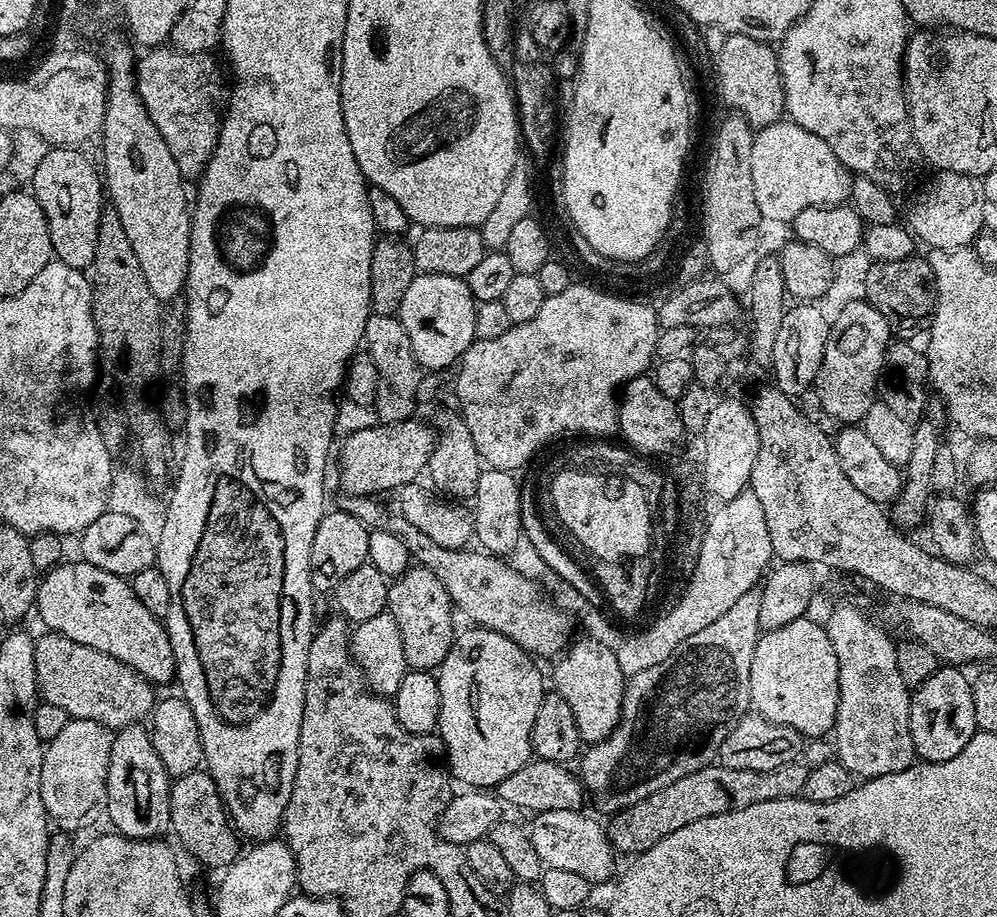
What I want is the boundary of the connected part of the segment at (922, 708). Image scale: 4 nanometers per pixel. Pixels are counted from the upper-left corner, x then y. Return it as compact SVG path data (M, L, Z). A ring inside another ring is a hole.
M956 666L937 667L936 672L911 693L908 701L910 738L921 761L941 764L962 754L966 742L970 742L970 738L978 731L974 716L972 681L960 672L963 671Z

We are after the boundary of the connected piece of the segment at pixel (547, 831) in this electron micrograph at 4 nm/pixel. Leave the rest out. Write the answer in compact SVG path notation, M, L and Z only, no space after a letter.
M546 810L535 813L530 823L534 850L538 850L538 858L542 858L545 868L571 870L573 874L582 874L582 878L593 882L611 881L617 871L617 853L608 840L605 825L599 824L595 815L587 816L586 813L584 810Z

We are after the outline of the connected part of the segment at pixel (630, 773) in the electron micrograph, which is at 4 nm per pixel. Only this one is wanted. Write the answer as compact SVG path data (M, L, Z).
M763 587L751 588L746 594L742 594L742 598L738 598L738 602L734 602L734 606L730 606L730 610L726 610L726 614L722 614L722 618L714 618L714 622L710 622L710 626L706 626L703 630L698 630L698 634L690 634L690 638L686 638L682 642L682 646L678 646L674 650L674 654L670 654L670 658L666 658L666 662L658 662L658 666L650 666L650 670L642 670L642 674L633 676L627 681L618 726L606 739L589 747L578 760L578 765L580 764L578 775L586 785L587 791L590 793L590 804L597 808L597 810L595 809L597 813L615 814L621 812L624 808L634 806L634 802L642 802L642 798L650 798L650 794L654 794L654 790L662 790L662 786L670 786L670 782L678 782L678 778L686 778L686 774L694 774L694 770L702 770L717 759L722 742L750 708L748 698L750 694L750 662L754 658L754 646L762 635L760 615L762 614L763 593Z

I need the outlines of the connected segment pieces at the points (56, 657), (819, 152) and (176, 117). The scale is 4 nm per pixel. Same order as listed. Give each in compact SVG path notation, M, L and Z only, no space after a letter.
M48 632L36 640L34 674L36 690L43 703L59 706L73 720L98 722L109 730L140 724L158 700L157 694L152 693L155 692L153 685L130 666L56 632Z
M784 118L755 133L750 175L754 178L754 202L758 202L765 221L790 222L807 208L843 205L852 194L853 177L840 165L834 150L818 134L810 134L810 130L802 130Z
M157 46L145 51L136 65L136 92L142 98L154 126L158 126L158 134L166 138L166 146L170 146L170 154L174 154L174 162L178 162L178 170L185 178L199 178L204 174L204 167L212 157L216 148L220 122L226 111L226 72L216 65L215 55L206 52L186 54L171 46Z

